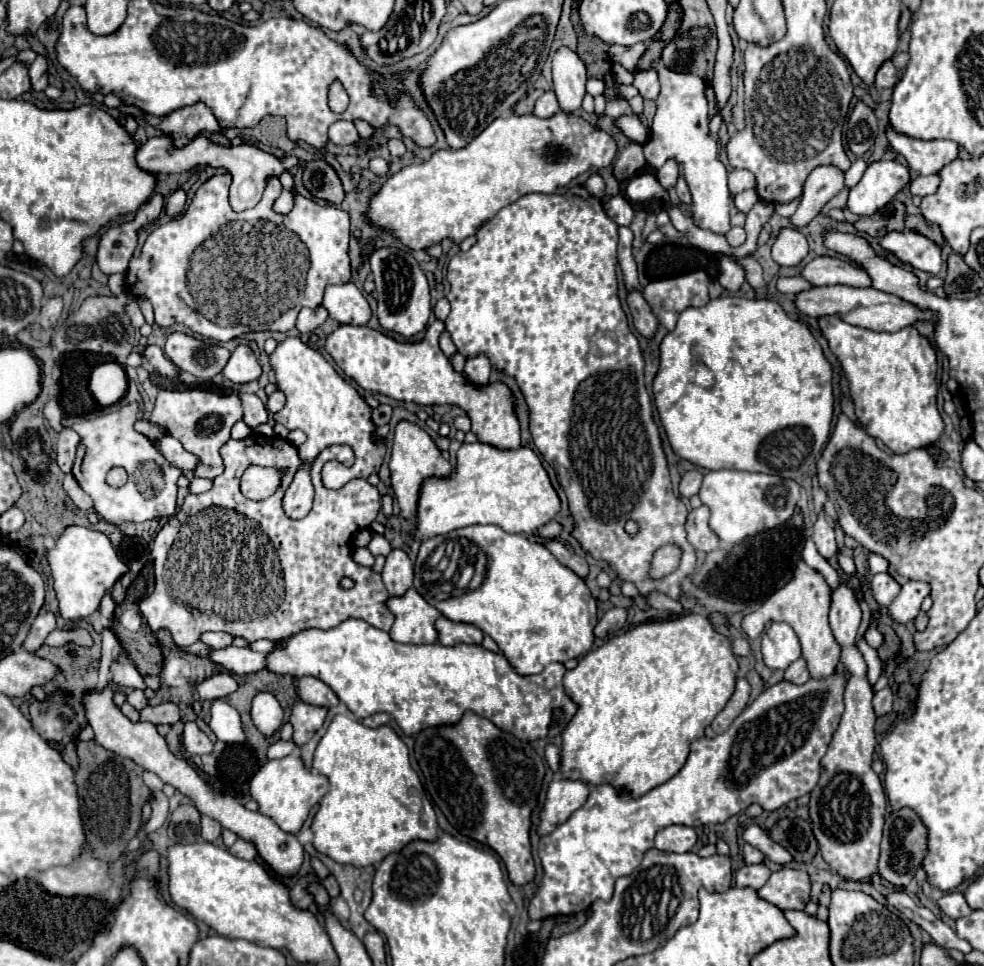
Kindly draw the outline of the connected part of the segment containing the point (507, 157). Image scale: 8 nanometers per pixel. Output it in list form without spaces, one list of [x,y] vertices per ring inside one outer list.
[[[564,111],[548,119],[504,115],[464,149],[434,151],[430,161],[404,167],[388,177],[370,201],[368,217],[376,225],[392,229],[411,250],[425,250],[442,239],[460,243],[522,195],[558,193],[570,185],[582,185],[590,175],[606,169],[616,153],[616,141],[582,117]]]

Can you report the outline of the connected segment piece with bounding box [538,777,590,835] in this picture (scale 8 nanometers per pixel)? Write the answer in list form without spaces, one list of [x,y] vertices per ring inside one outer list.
[[[554,777],[548,787],[546,803],[542,809],[542,823],[538,827],[540,835],[552,833],[558,825],[570,819],[574,811],[578,811],[590,795],[590,785],[584,781],[572,781],[566,777]]]

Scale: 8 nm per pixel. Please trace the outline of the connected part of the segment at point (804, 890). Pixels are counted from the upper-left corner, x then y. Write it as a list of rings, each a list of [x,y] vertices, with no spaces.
[[[782,867],[780,871],[774,871],[770,875],[766,885],[758,889],[758,893],[782,911],[802,911],[810,901],[810,887],[812,883],[806,871]]]

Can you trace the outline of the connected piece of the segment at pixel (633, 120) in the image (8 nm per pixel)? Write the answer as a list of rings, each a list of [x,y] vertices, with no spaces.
[[[620,115],[614,119],[614,125],[622,131],[624,137],[638,145],[644,145],[648,139],[648,127],[644,127],[644,123],[636,115]]]

